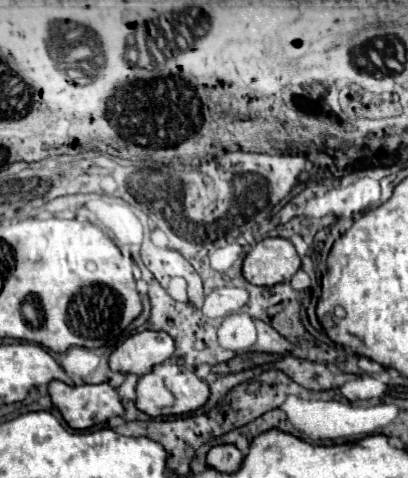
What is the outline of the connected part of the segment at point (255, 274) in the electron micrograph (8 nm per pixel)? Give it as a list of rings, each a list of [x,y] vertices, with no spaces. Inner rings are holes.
[[[264,238],[244,258],[244,278],[256,286],[288,282],[300,268],[300,256],[286,238]]]

